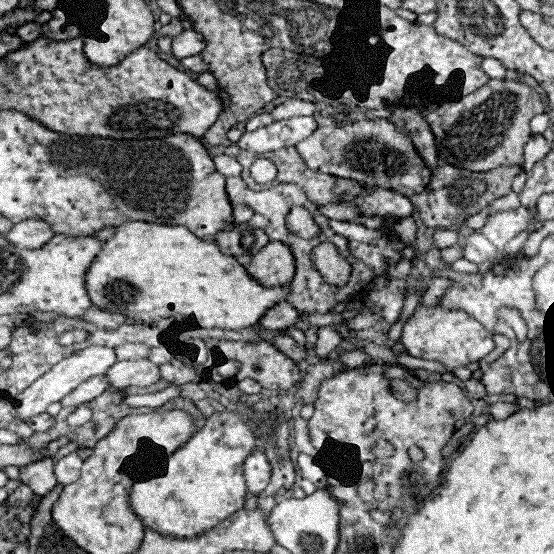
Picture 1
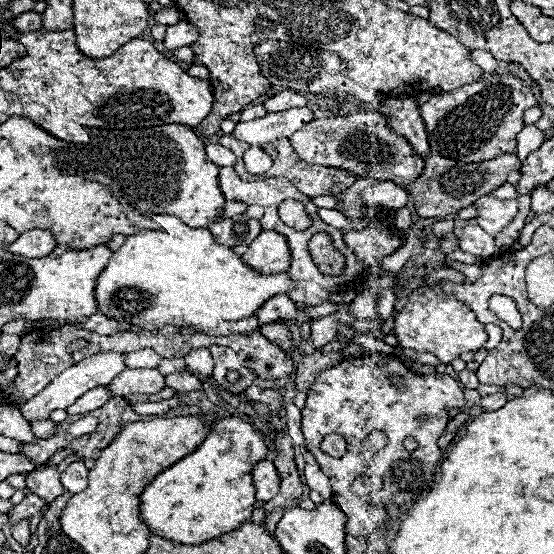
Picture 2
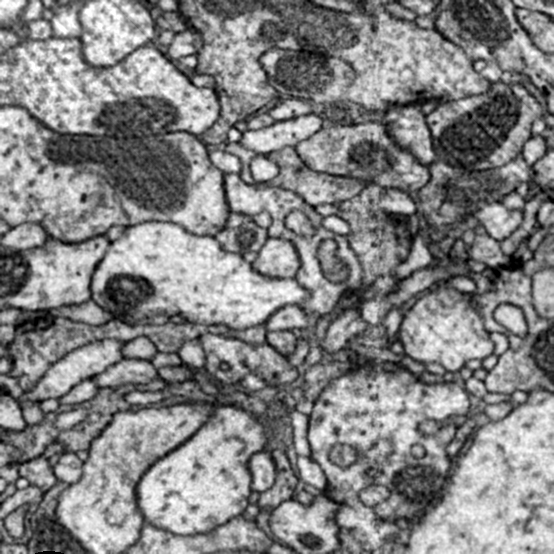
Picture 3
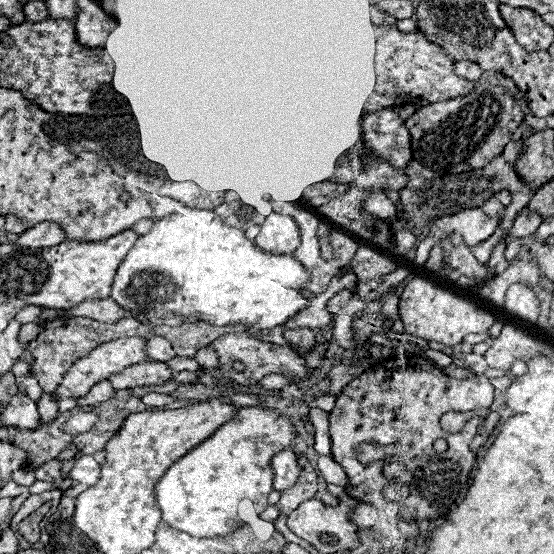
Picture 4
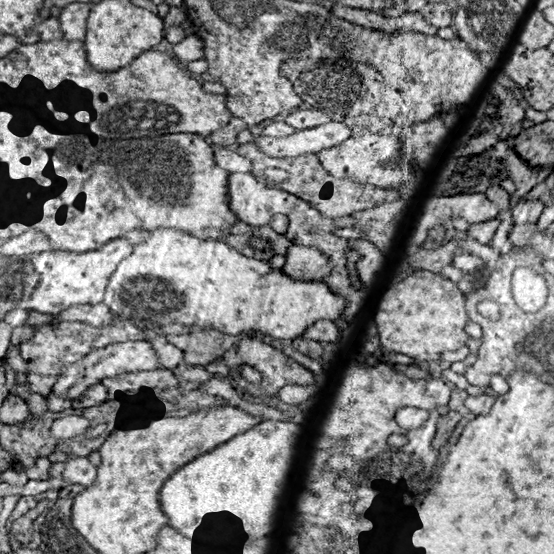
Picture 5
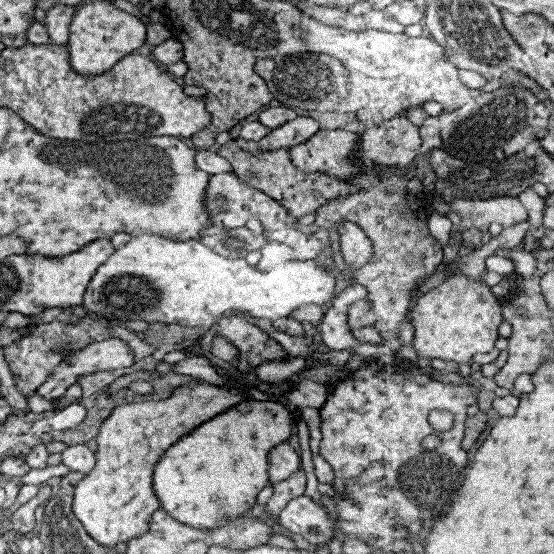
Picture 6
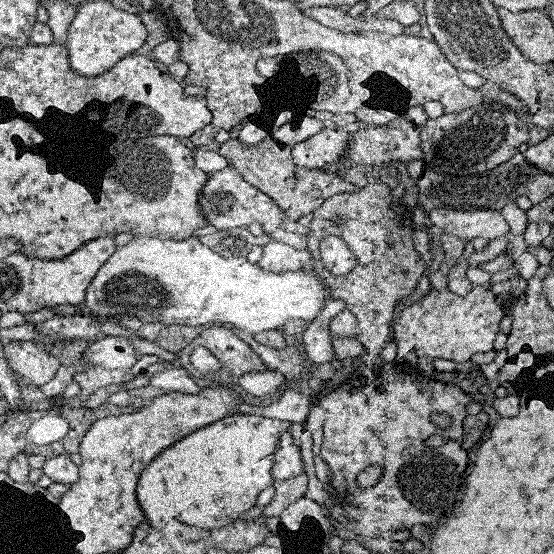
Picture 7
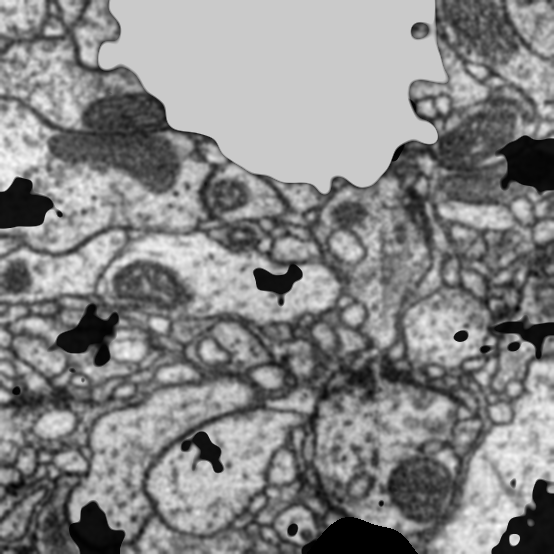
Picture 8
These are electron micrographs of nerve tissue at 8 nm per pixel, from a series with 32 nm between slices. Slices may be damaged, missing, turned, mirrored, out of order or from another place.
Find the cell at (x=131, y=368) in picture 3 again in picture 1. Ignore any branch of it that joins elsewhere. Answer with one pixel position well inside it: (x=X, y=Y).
(x=141, y=373)

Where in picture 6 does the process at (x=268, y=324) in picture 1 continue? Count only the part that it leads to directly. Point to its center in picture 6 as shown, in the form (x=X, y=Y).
(x=312, y=313)

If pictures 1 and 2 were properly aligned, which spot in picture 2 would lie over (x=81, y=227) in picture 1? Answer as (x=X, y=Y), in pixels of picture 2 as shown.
(x=88, y=236)

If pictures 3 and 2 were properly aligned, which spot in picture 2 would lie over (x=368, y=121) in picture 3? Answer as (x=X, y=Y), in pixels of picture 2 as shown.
(x=361, y=112)

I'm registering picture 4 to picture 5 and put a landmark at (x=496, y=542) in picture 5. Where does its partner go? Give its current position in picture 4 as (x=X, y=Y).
(x=525, y=544)

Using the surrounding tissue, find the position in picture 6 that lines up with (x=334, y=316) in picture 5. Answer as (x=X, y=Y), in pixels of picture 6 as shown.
(x=317, y=298)

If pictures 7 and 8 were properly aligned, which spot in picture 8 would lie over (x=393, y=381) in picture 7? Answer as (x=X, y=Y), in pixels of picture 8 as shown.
(x=384, y=388)

